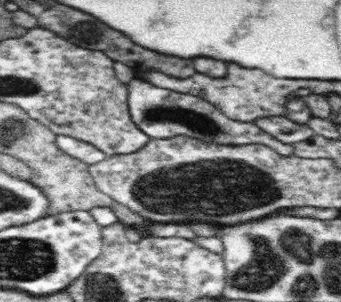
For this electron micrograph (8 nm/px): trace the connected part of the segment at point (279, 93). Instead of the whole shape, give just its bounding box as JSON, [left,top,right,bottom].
[135,65,297,123]

